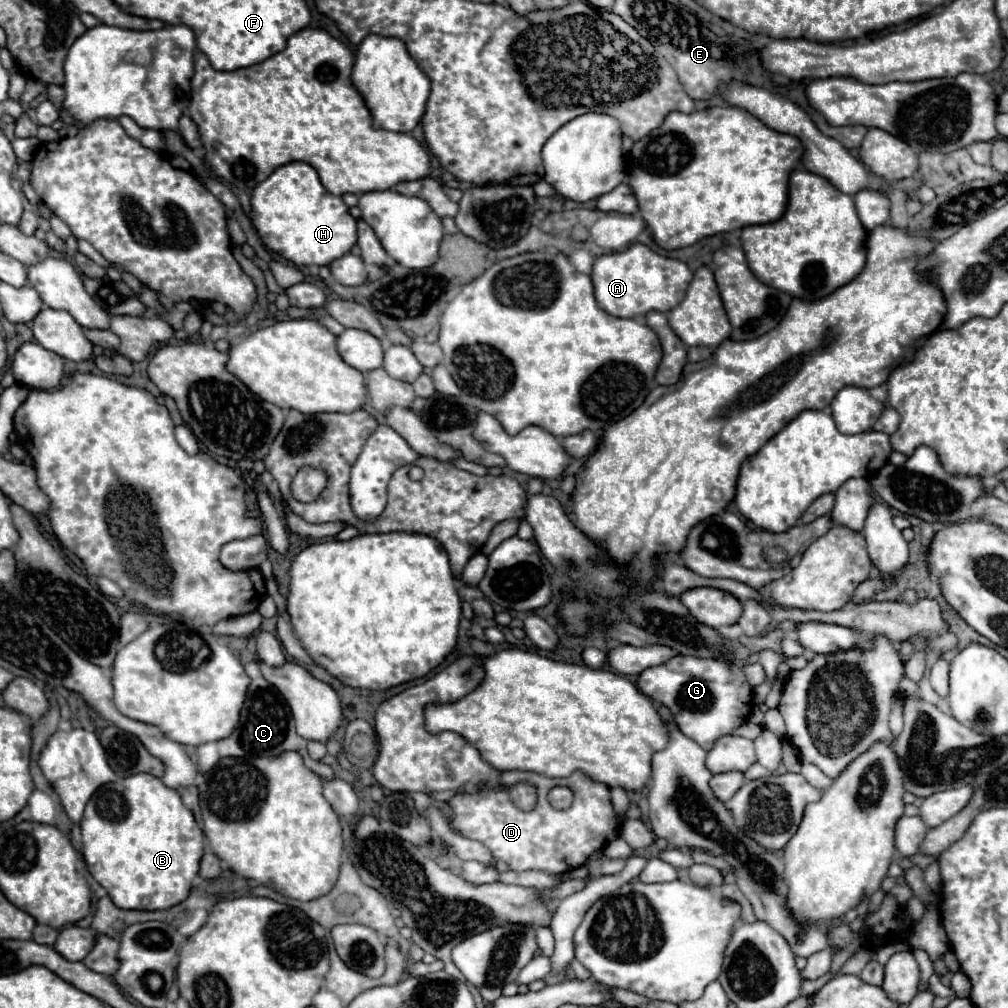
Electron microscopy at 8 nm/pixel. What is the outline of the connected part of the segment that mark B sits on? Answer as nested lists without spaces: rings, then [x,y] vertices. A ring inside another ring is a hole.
[[[148,773],[130,775],[114,783],[102,785],[86,805],[80,821],[82,850],[88,871],[108,891],[114,905],[120,909],[170,909],[184,901],[190,893],[192,879],[198,875],[204,855],[204,835],[190,809],[184,807],[180,793],[166,787],[158,777]]]

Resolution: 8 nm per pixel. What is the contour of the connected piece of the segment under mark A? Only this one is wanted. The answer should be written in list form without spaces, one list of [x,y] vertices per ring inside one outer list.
[[[634,243],[626,251],[600,255],[592,267],[592,283],[598,305],[614,317],[640,317],[648,311],[670,311],[686,295],[692,271],[678,259],[664,257],[644,243]]]

